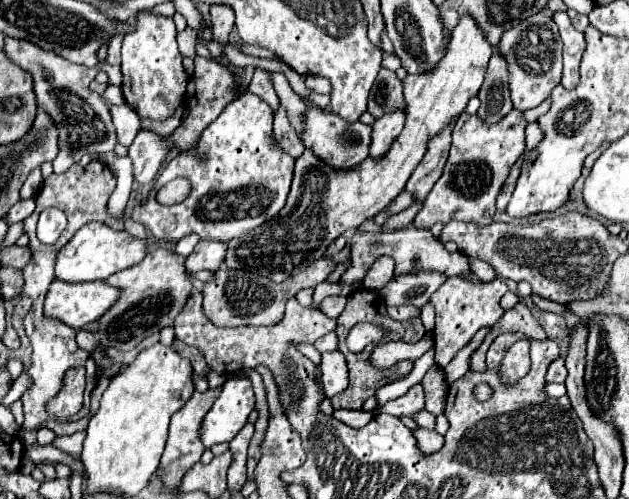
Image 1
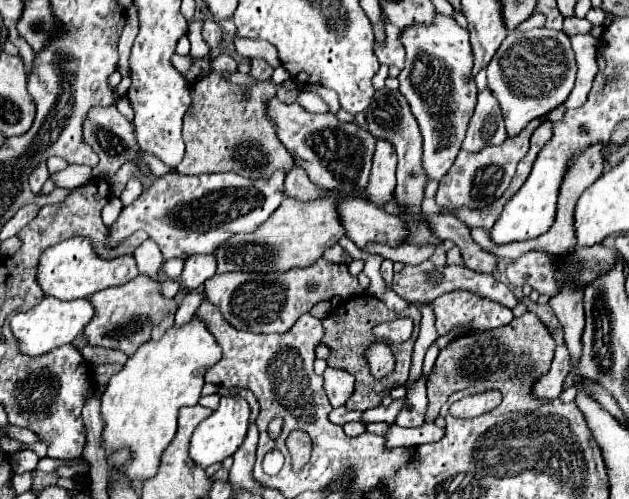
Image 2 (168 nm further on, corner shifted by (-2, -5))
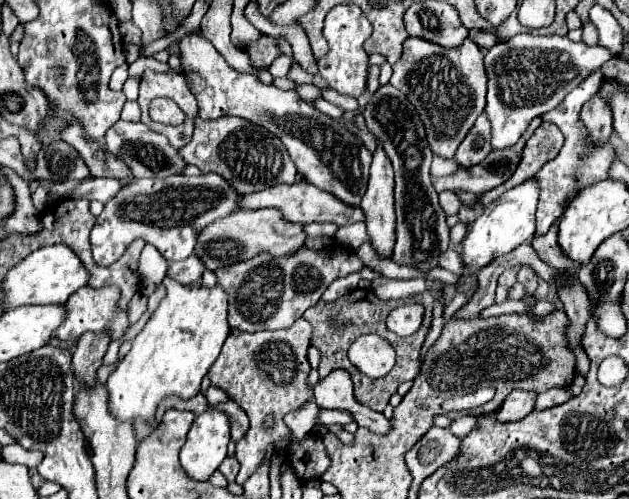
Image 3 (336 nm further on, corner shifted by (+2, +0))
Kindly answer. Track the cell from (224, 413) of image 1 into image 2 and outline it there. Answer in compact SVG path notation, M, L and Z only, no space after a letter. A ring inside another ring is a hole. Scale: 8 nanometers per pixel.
M226 396L220 398L220 408L214 410L204 422L198 424L198 428L192 434L192 442L190 442L190 458L206 468L210 464L222 462L226 456L232 456L240 444L246 438L246 430L248 430L248 418L250 418L250 406L244 398L240 396Z

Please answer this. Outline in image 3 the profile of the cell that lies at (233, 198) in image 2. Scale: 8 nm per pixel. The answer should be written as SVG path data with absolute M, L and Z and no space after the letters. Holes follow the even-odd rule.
M206 173L200 177L172 175L166 179L136 179L130 185L122 185L122 189L104 205L104 211L96 217L96 223L90 233L92 257L94 257L96 265L108 267L124 255L124 251L128 249L128 245L134 239L144 239L146 243L154 245L168 263L182 261L194 253L198 233L212 221L222 219L222 217L230 215L232 211L236 211L238 199L240 199L240 195L230 187L230 183L226 183L224 177L220 177L216 173Z

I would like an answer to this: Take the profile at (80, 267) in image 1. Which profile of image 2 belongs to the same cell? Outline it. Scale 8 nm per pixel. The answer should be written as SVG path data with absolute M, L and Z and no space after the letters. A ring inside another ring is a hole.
M82 236L64 240L64 242L48 248L42 254L40 264L38 264L38 282L44 290L44 294L60 298L60 300L88 298L98 290L126 284L134 276L138 276L138 268L136 268L136 260L132 254L122 254L112 260L100 258L98 254L94 254L94 244L90 242L90 238L82 238Z

